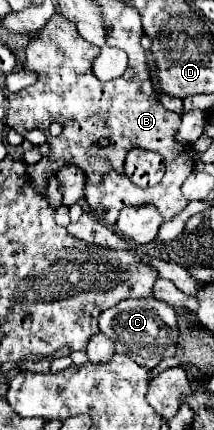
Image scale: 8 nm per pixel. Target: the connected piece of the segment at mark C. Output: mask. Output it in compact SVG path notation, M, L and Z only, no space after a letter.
M155 297L123 299L115 307L105 309L99 315L99 331L115 343L115 353L127 355L139 365L145 365L149 369L157 367L163 359L175 355L177 337L179 337L175 309Z

